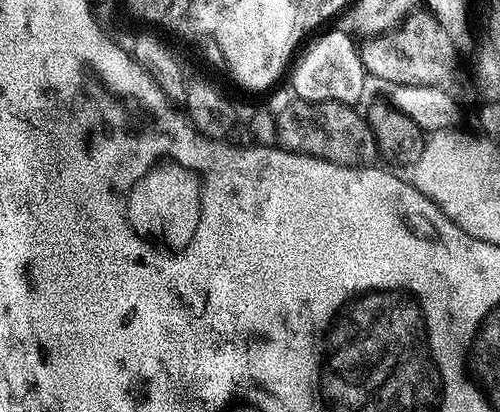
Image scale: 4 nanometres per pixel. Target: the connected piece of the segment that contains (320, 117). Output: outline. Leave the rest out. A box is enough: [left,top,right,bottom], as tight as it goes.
[276,100,381,166]

